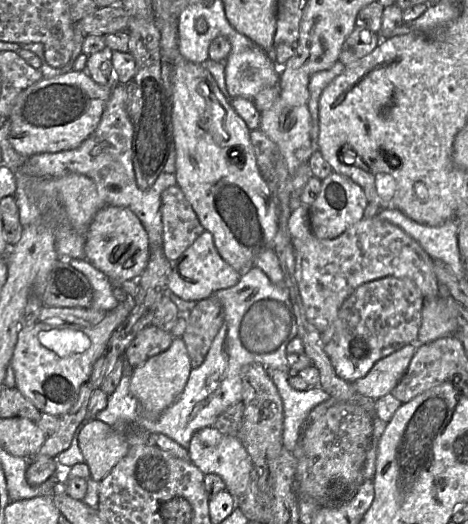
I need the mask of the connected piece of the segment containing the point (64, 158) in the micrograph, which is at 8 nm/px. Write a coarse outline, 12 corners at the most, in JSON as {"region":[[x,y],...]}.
{"region":[[126,87],[112,89],[96,130],[79,147],[33,155],[22,171],[78,173],[107,205],[128,208],[162,248],[162,172],[138,188]]}

